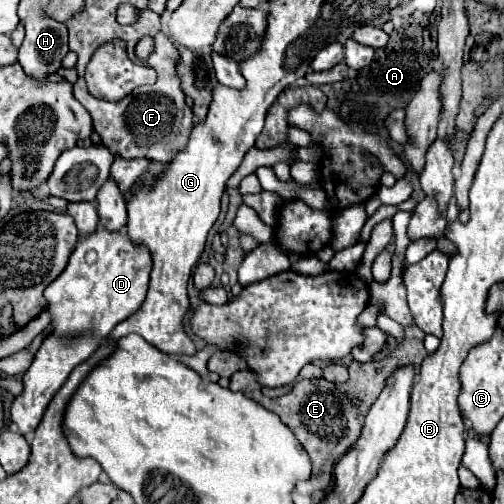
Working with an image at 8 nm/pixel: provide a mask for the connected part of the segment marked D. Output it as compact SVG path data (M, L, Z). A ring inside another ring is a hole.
M109 179L97 193L97 213L99 225L103 229L97 229L87 237L79 235L79 243L71 253L65 271L45 289L45 301L47 311L51 313L53 331L45 335L31 367L25 371L23 393L13 399L9 411L15 429L27 439L31 439L35 433L47 405L63 387L69 373L79 363L87 361L99 349L111 329L133 315L147 295L151 273L149 251L145 251L145 247L133 247L127 233L121 233L127 225L127 205L113 179Z

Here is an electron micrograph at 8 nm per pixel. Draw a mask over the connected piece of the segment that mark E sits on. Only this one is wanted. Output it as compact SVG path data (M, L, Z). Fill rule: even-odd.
M237 371L231 377L231 391L241 391L249 397L253 397L257 403L265 405L269 411L281 417L281 421L293 429L301 445L311 457L313 463L313 475L311 481L299 483L297 491L303 495L313 495L315 491L331 491L333 485L333 469L337 461L359 441L361 429L363 429L363 417L359 413L359 403L353 401L353 397L339 393L337 383L327 381L325 377L319 379L303 379L301 383L295 383L293 391L283 397L265 397L261 393L261 383L257 381L257 375L253 371Z

